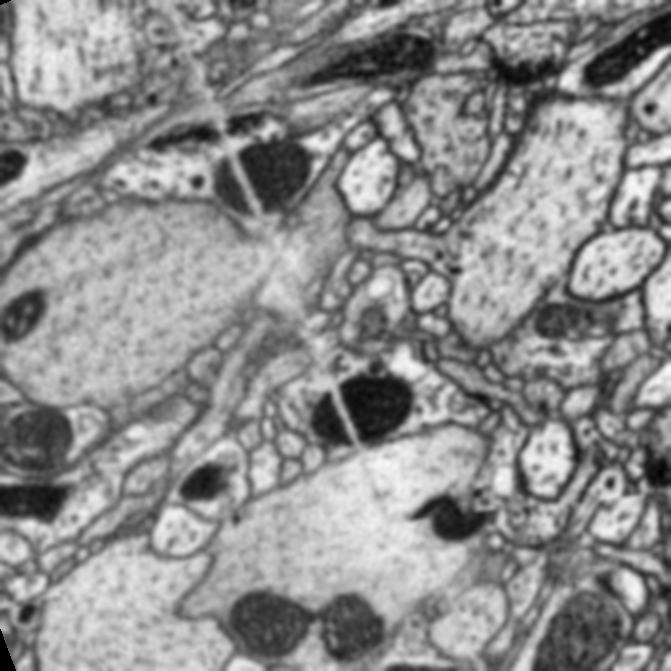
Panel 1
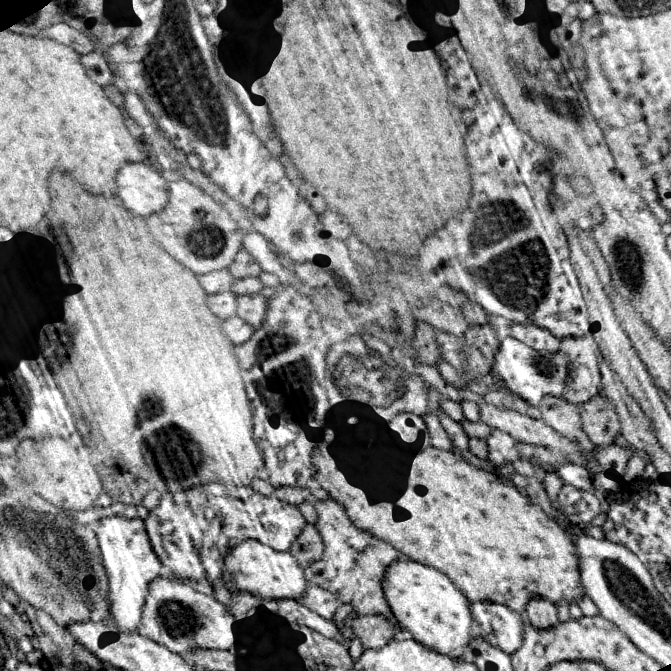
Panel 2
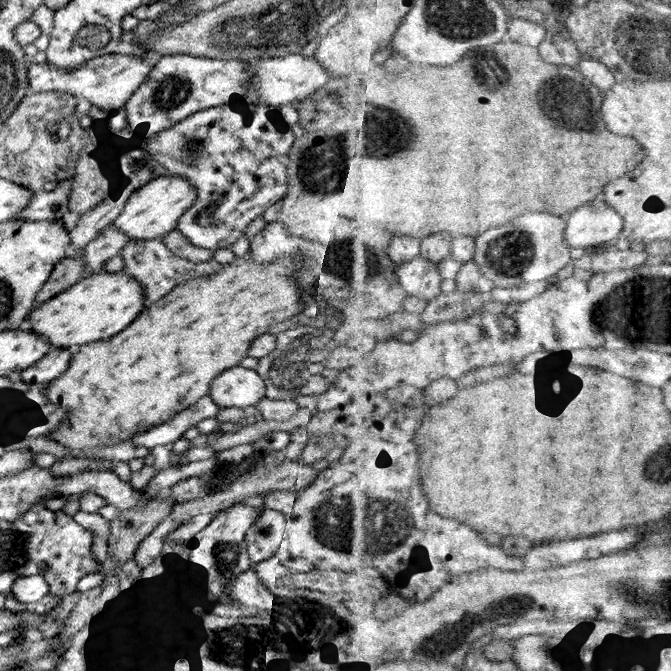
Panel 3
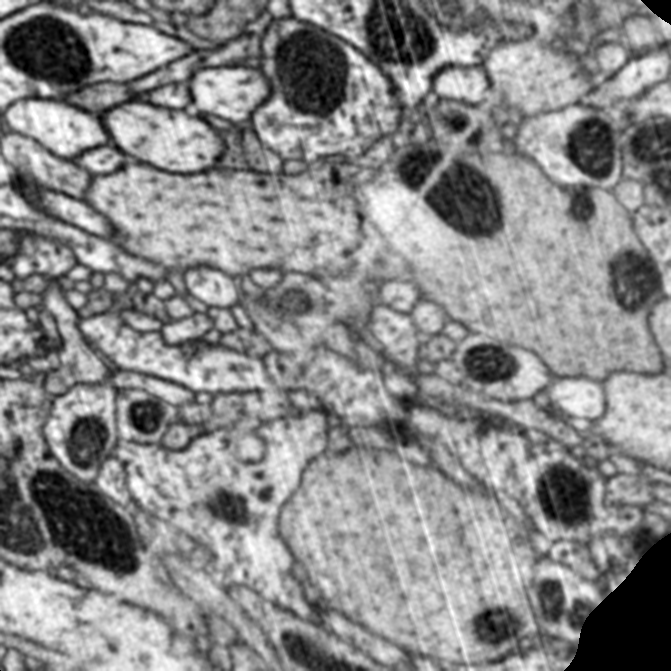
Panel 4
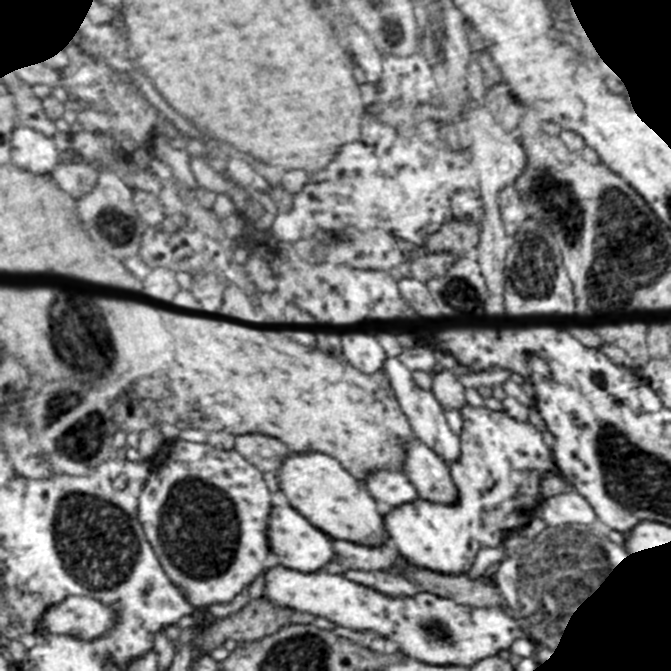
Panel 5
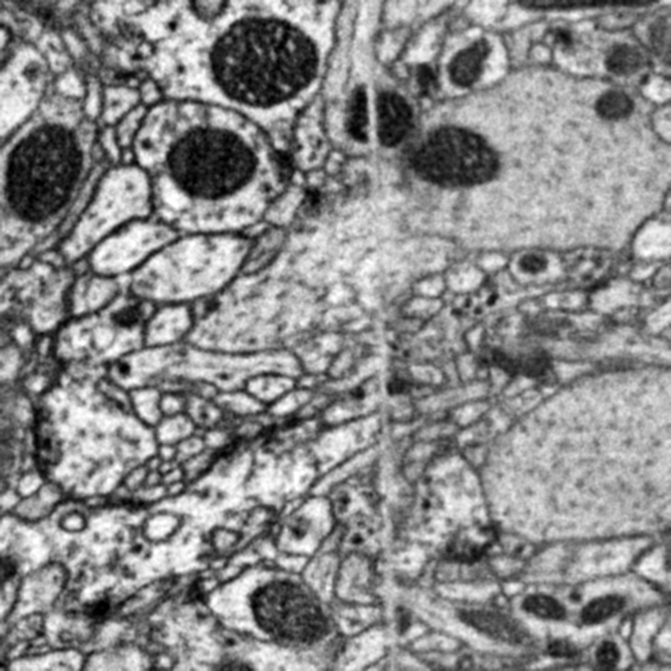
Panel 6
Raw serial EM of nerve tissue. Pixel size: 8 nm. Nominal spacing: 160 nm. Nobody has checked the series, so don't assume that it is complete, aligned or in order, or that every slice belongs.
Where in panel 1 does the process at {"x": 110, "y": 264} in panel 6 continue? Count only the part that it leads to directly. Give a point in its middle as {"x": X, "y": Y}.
{"x": 546, "y": 463}

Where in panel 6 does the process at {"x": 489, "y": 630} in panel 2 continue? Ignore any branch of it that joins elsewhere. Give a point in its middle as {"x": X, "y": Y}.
{"x": 171, "y": 322}

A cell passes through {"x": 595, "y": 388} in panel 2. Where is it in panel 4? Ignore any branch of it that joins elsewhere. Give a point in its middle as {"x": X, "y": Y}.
{"x": 110, "y": 482}

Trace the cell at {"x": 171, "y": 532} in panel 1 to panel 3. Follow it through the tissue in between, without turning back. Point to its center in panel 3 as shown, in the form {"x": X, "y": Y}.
{"x": 596, "y": 224}

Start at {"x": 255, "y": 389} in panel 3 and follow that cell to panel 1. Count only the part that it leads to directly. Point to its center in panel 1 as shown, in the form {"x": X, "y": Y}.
{"x": 433, "y": 289}

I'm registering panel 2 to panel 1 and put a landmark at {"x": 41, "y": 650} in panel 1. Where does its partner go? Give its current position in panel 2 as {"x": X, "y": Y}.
{"x": 16, "y": 51}

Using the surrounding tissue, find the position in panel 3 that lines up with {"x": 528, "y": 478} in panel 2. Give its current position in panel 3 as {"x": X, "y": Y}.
{"x": 134, "y": 468}

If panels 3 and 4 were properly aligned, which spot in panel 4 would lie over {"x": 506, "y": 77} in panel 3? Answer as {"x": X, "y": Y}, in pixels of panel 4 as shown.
{"x": 587, "y": 218}

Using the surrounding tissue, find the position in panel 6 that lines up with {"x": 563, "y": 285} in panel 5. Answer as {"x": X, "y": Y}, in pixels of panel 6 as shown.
{"x": 250, "y": 616}

